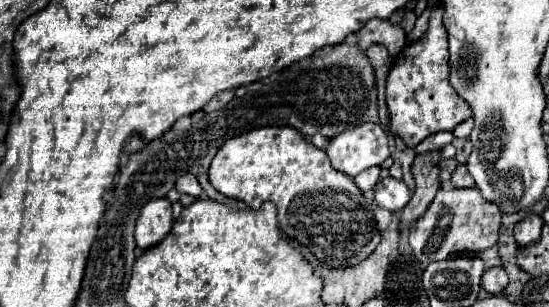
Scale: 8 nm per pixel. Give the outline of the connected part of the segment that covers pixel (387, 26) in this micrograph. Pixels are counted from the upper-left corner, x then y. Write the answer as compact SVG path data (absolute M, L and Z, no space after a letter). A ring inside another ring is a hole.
M380 18L368 20L366 26L356 36L358 36L358 46L362 50L368 50L372 44L382 44L388 48L392 56L396 56L406 44L406 34L402 26Z

